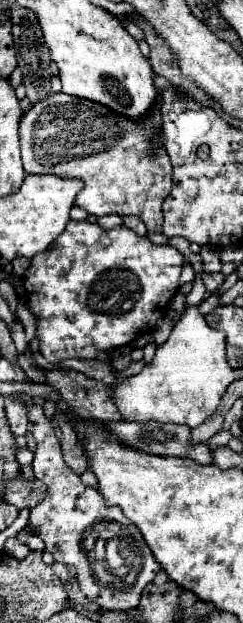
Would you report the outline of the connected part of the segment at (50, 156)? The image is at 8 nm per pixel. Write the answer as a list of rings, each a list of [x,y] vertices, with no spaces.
[[[51,93],[45,101],[37,103],[33,109],[29,109],[23,119],[21,119],[21,127],[19,127],[19,135],[21,135],[21,157],[23,157],[23,169],[27,173],[53,173],[53,175],[59,175],[59,177],[75,177],[75,179],[81,179],[85,183],[85,187],[79,191],[77,195],[77,205],[81,209],[85,209],[87,213],[93,213],[97,217],[101,215],[109,215],[109,213],[115,213],[115,215],[137,215],[145,221],[149,233],[161,233],[161,225],[163,225],[163,217],[161,217],[161,205],[165,201],[165,197],[169,195],[171,191],[171,163],[169,163],[169,157],[165,153],[165,149],[161,147],[159,153],[157,149],[151,149],[155,137],[159,137],[161,133],[161,113],[159,113],[159,105],[155,105],[155,109],[143,119],[143,121],[131,121],[123,115],[115,115],[111,109],[99,105],[99,103],[91,103],[87,99],[79,99],[79,97],[71,97],[71,95],[65,95],[65,93]]]

